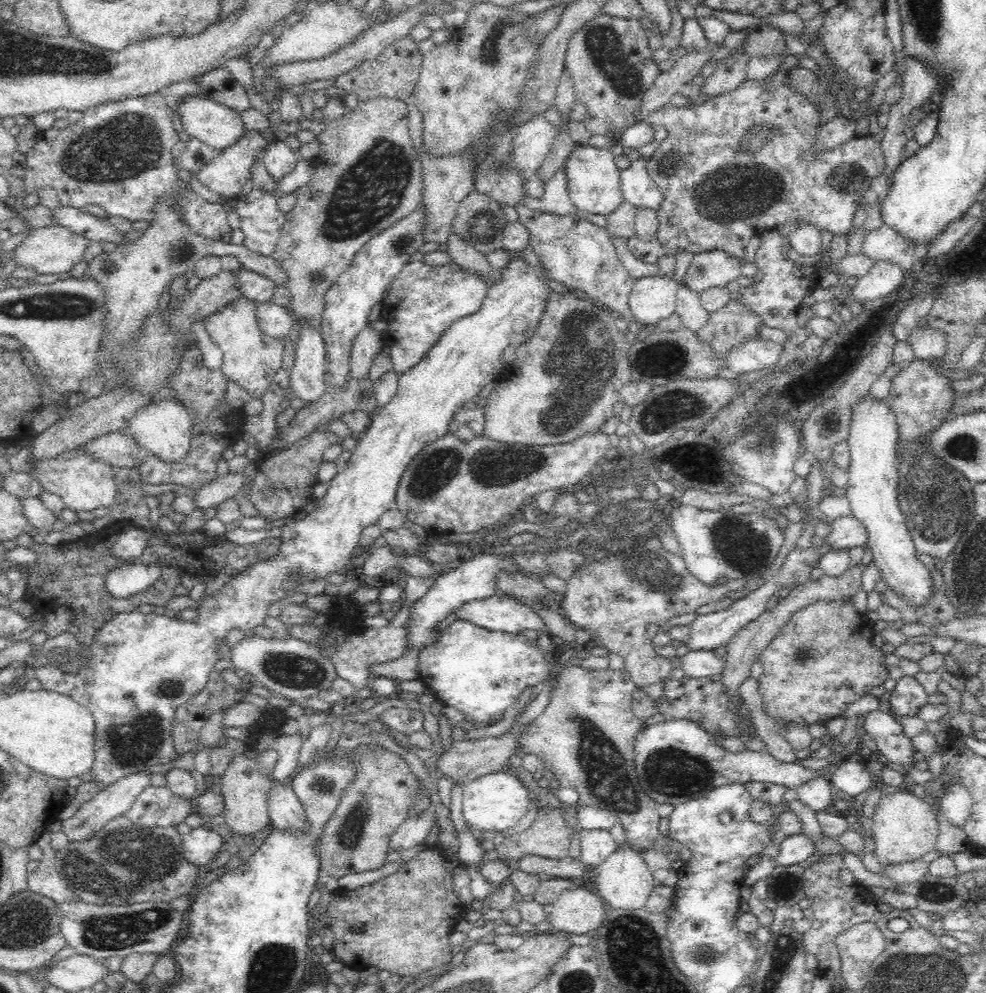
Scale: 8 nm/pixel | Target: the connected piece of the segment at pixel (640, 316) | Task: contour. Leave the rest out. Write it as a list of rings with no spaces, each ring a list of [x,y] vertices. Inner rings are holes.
[[[665,275],[636,279],[629,295],[633,318],[655,325],[676,312],[677,284]]]

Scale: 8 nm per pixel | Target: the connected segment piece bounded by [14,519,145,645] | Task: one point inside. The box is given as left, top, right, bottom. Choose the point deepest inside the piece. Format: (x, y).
(73, 574)

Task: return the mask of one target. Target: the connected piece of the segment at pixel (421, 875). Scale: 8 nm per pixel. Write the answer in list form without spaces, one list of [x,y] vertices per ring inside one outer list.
[[[438,845],[426,848],[404,863],[395,873],[372,884],[354,890],[338,888],[327,906],[330,914],[328,927],[333,932],[335,958],[355,971],[370,966],[395,973],[401,977],[420,975],[436,966],[445,966],[452,960],[450,934],[460,921],[465,907],[453,889],[453,875],[444,867],[446,851]]]

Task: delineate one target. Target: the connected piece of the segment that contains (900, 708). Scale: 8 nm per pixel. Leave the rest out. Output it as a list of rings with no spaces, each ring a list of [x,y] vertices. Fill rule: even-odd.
[[[913,676],[902,677],[890,696],[890,713],[897,718],[916,716],[929,696]]]

